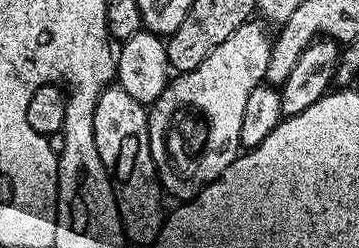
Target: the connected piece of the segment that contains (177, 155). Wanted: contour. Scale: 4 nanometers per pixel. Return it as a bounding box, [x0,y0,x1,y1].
[147,22,272,201]

